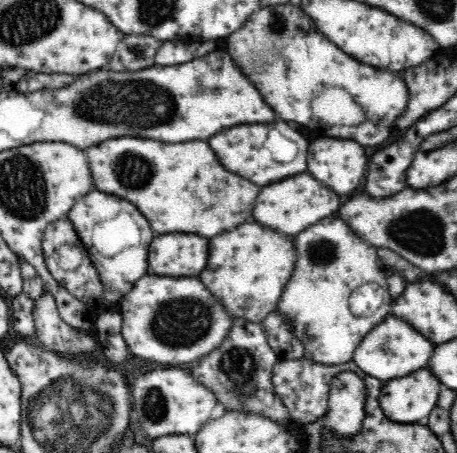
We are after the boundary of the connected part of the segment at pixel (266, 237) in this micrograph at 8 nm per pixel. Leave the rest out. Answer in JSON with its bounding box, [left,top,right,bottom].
[201,224,297,324]

